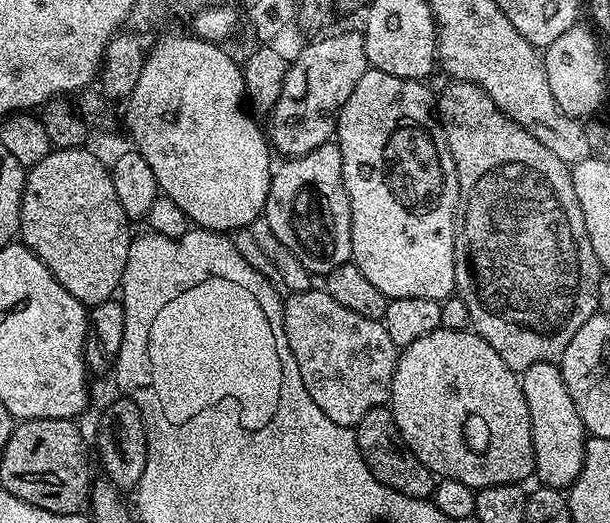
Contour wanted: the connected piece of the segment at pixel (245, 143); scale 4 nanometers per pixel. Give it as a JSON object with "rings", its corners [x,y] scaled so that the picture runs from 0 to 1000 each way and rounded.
{"rings":[[[310,59],[261,73],[239,99],[228,159],[221,159],[218,184],[210,187],[205,239],[218,268],[216,283],[241,304],[259,363],[287,380],[318,432],[380,442],[413,432],[433,409],[444,337],[444,279],[430,241],[426,247],[413,231],[405,207],[397,126],[390,119],[387,124],[362,94],[357,80],[334,78]]]}

